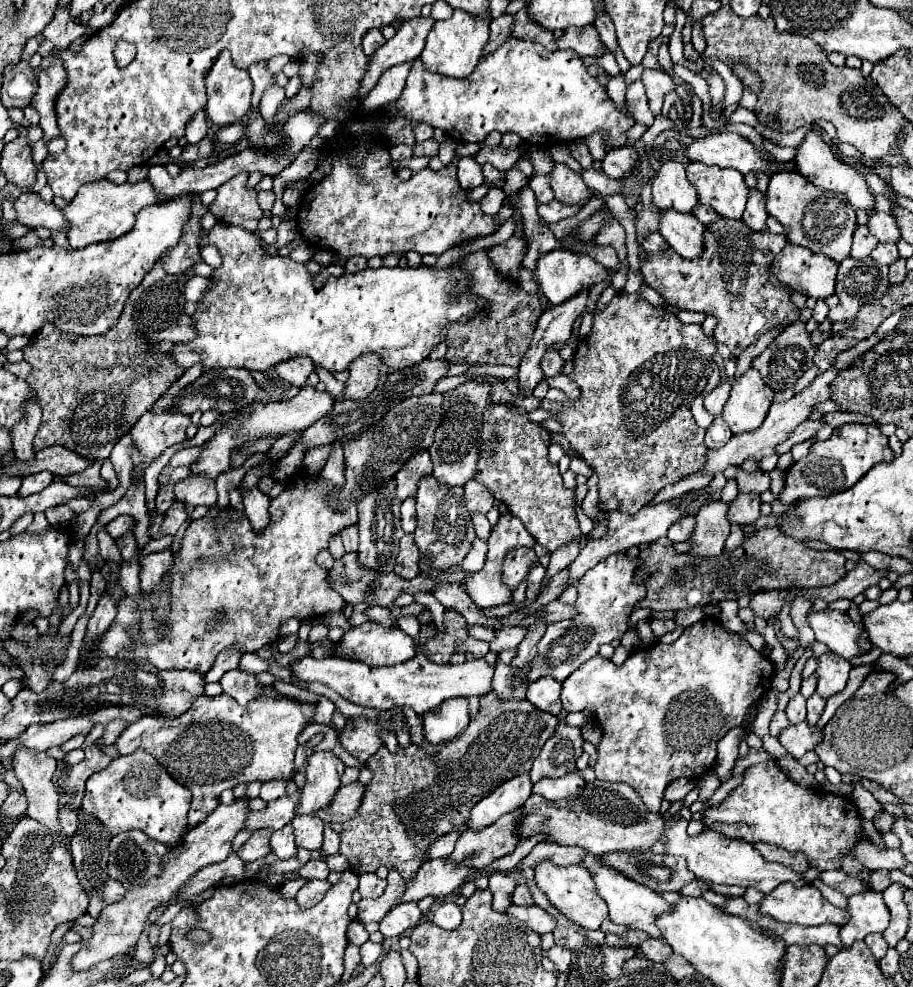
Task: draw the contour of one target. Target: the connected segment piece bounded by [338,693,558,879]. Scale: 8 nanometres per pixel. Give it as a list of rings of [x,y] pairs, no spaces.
[[[488,693],[480,699],[478,715],[452,743],[430,745],[426,741],[422,747],[416,747],[412,743],[406,749],[400,747],[396,753],[390,753],[386,747],[382,747],[378,753],[374,753],[374,757],[366,761],[374,773],[374,779],[366,787],[358,815],[342,823],[344,829],[340,833],[338,853],[348,859],[350,869],[358,875],[374,873],[380,865],[386,865],[388,869],[398,869],[404,879],[412,879],[424,861],[424,853],[436,837],[452,831],[462,821],[466,821],[470,817],[470,809],[480,799],[490,795],[500,783],[530,771],[534,759],[538,757],[546,739],[554,733],[556,725],[558,717],[540,711],[530,701],[500,703],[494,693]]]

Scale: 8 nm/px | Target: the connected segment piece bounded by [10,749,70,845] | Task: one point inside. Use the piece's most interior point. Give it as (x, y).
(34, 770)

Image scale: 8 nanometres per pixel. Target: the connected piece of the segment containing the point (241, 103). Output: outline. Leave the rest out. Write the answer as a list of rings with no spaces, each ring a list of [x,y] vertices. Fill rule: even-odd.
[[[226,49],[218,55],[214,65],[206,73],[206,91],[206,115],[218,127],[226,127],[240,121],[250,109],[250,75],[248,71],[234,67]]]

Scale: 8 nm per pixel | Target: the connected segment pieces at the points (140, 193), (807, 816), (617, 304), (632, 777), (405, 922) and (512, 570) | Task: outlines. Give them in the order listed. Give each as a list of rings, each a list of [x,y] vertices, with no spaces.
[[[102,179],[102,181],[86,183],[80,187],[78,195],[66,207],[62,207],[62,215],[66,217],[66,221],[70,225],[70,229],[66,231],[68,245],[72,249],[82,249],[92,243],[112,241],[132,229],[136,213],[142,207],[148,207],[154,203],[158,203],[158,195],[154,193],[154,189],[148,181],[116,185],[108,179]]]
[[[776,761],[748,767],[742,783],[720,805],[706,805],[702,823],[706,829],[718,831],[728,839],[744,839],[748,843],[764,841],[788,851],[802,851],[808,855],[810,865],[820,871],[838,869],[838,857],[852,853],[858,837],[864,835],[858,809],[850,799],[820,789],[800,787],[788,779]]]
[[[618,291],[614,295],[614,299],[598,313],[594,313],[594,323],[592,323],[592,333],[588,337],[584,337],[580,341],[580,345],[576,347],[574,353],[574,369],[568,375],[578,387],[580,387],[580,399],[566,399],[564,403],[558,401],[548,401],[544,399],[540,409],[546,411],[556,411],[558,413],[558,423],[562,425],[562,435],[566,435],[568,443],[570,443],[570,453],[568,455],[576,455],[580,459],[584,459],[588,463],[588,467],[598,475],[598,491],[600,491],[600,509],[602,511],[620,511],[620,513],[636,513],[638,509],[642,509],[642,505],[648,505],[648,501],[654,499],[654,495],[666,487],[668,483],[674,483],[682,477],[688,477],[692,473],[696,473],[702,463],[704,463],[704,453],[706,453],[706,445],[704,445],[704,429],[696,425],[692,411],[686,409],[692,405],[694,397],[702,393],[702,389],[706,387],[706,381],[712,373],[712,365],[710,359],[716,351],[716,343],[714,339],[706,337],[700,329],[700,325],[688,325],[678,321],[678,317],[674,313],[662,311],[660,307],[652,307],[648,305],[638,293],[624,293]]]
[[[704,617],[702,621],[690,625],[684,629],[684,633],[670,645],[666,643],[654,643],[652,647],[646,647],[646,649],[636,649],[622,665],[614,665],[610,659],[602,657],[602,655],[596,655],[592,657],[590,661],[586,661],[586,665],[582,665],[582,669],[576,669],[564,683],[562,683],[562,707],[566,711],[592,711],[596,715],[596,721],[598,725],[602,727],[602,739],[600,743],[596,745],[598,749],[598,759],[596,759],[596,765],[594,765],[594,771],[596,771],[596,779],[602,779],[602,781],[624,781],[628,785],[632,785],[638,795],[642,797],[642,801],[646,803],[646,807],[652,811],[652,813],[658,813],[660,809],[660,803],[662,803],[662,793],[664,789],[678,777],[688,777],[688,779],[698,779],[702,773],[706,773],[714,759],[716,759],[716,743],[734,727],[740,727],[748,709],[764,695],[766,691],[766,681],[768,681],[768,689],[770,689],[770,679],[774,675],[774,665],[770,659],[766,659],[760,651],[754,651],[750,647],[748,641],[744,641],[740,635],[736,633],[730,633],[726,631],[718,619],[714,617]]]
[[[400,903],[394,909],[386,913],[386,917],[380,921],[380,933],[384,937],[400,937],[408,929],[416,927],[420,923],[420,909],[416,903]]]
[[[512,549],[502,561],[502,583],[506,583],[510,591],[516,591],[536,559],[534,549]]]

